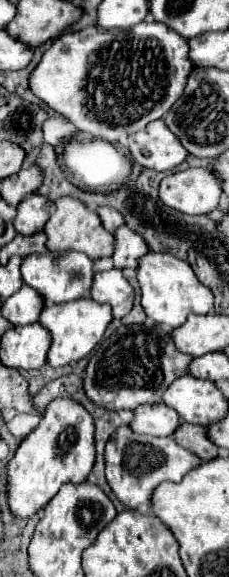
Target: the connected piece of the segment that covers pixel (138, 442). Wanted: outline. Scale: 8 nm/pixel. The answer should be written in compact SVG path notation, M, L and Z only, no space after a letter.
M130 425L118 427L106 445L108 485L128 509L136 509L138 505L150 505L152 493L162 481L178 483L188 471L192 471L198 465L200 465L200 459L188 449L182 449L172 437L140 435L140 433L134 433Z

